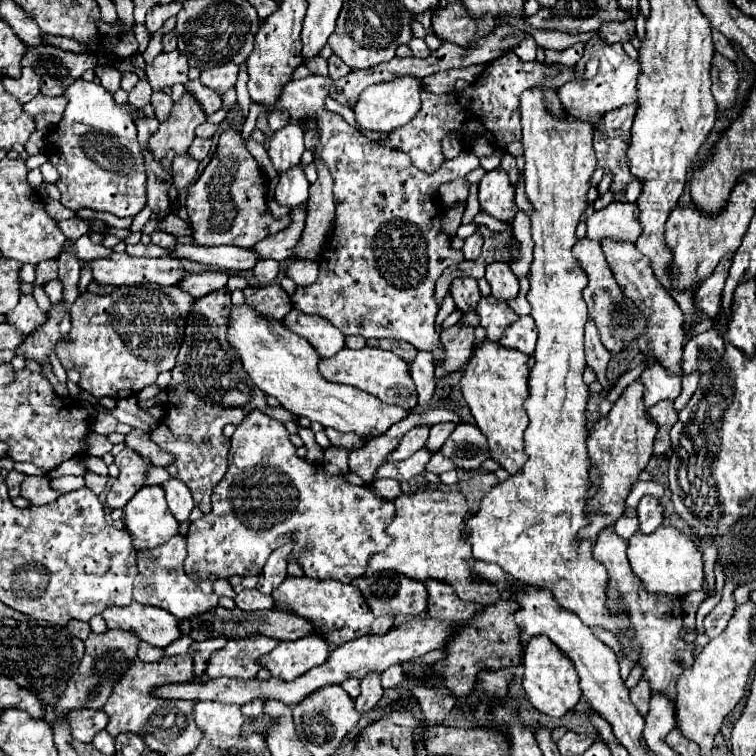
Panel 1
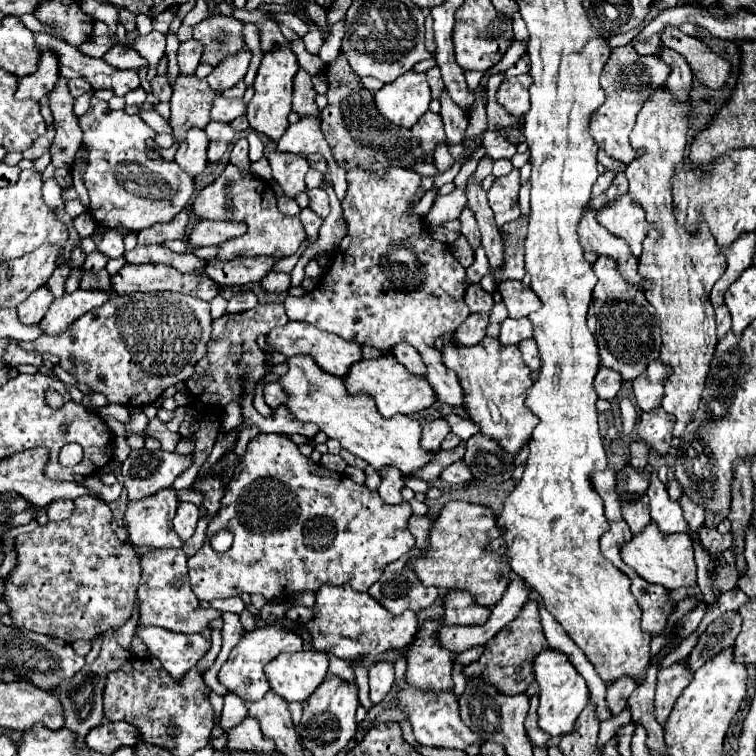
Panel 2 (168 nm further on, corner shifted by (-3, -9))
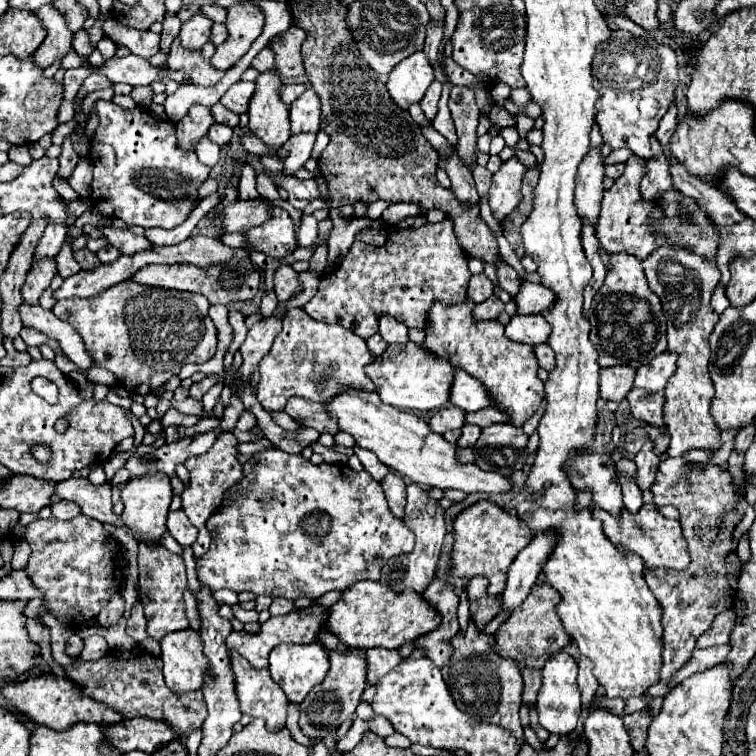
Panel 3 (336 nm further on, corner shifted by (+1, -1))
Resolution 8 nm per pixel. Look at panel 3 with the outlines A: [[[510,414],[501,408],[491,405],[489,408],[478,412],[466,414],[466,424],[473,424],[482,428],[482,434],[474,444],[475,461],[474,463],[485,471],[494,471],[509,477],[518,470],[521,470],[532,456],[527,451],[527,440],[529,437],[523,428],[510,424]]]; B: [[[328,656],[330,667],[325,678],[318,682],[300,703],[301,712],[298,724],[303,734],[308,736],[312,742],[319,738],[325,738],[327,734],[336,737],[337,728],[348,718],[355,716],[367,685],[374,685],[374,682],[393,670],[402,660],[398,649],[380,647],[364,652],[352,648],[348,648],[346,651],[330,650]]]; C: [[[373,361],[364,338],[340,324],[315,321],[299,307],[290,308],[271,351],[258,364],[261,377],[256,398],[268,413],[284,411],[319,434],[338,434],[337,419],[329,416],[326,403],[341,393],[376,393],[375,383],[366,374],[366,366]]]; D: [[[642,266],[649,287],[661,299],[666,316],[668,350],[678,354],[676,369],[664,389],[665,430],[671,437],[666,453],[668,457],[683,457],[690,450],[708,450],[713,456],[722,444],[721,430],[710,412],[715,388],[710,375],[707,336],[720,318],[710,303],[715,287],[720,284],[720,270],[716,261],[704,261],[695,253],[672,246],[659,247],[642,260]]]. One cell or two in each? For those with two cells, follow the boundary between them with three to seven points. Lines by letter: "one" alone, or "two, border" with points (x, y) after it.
A: two, border (509, 423), (495, 422), (482, 429)
B: two, border (363, 652), (367, 664), (366, 679), (368, 684)
C: two, border (325, 405), (303, 397), (294, 396), (285, 404), (284, 411)
D: one

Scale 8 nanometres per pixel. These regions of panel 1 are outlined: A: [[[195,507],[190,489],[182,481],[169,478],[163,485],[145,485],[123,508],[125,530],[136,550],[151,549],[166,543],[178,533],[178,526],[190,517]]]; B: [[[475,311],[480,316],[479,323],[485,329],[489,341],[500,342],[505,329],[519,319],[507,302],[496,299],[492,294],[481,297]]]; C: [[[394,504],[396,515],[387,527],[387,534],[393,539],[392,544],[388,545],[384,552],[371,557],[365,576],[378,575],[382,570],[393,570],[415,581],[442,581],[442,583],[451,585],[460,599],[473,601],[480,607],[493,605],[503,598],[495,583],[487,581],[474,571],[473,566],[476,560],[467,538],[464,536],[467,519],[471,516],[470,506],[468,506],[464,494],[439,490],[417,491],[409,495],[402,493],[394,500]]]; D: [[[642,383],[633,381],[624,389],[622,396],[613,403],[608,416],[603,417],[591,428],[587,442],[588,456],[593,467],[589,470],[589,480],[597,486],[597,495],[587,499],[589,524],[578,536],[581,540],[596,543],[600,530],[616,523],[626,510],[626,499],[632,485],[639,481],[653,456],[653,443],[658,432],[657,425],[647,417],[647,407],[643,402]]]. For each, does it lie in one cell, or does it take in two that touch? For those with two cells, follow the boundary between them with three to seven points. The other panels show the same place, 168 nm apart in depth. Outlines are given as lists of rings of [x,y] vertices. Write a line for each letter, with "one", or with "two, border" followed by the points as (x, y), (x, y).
A: two, border (162, 486), (167, 507), (172, 516), (180, 523)
B: one
C: one
D: one

